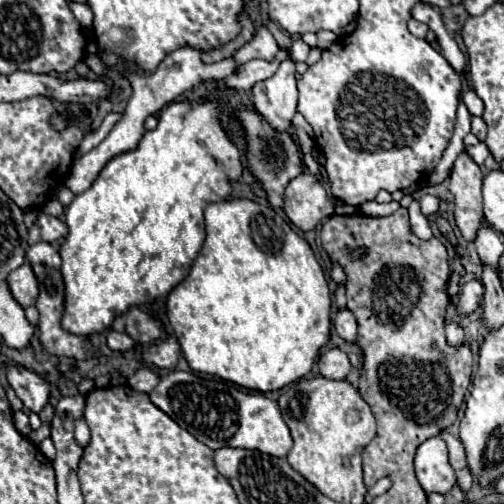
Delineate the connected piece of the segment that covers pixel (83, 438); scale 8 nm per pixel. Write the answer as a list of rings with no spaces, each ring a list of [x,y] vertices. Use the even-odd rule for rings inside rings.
[[[77,419],[75,421],[75,439],[81,447],[85,447],[89,443],[89,427],[85,419]]]

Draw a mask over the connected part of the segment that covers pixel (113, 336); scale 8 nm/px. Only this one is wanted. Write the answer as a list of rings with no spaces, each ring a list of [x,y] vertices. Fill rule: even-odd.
[[[109,331],[107,333],[107,345],[113,351],[129,351],[135,347],[135,341],[127,335],[127,333],[117,333],[117,331]]]

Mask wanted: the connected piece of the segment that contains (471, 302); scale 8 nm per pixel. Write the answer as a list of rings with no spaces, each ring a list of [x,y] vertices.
[[[473,279],[473,281],[467,281],[463,287],[461,287],[461,293],[459,293],[459,303],[457,303],[457,311],[461,315],[469,315],[473,313],[483,301],[483,285]]]

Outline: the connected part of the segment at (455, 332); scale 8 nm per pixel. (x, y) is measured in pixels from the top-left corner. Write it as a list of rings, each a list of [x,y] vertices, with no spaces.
[[[449,321],[447,325],[445,325],[445,331],[447,331],[447,341],[451,343],[451,345],[461,345],[463,343],[463,329],[461,329],[461,325],[459,323],[455,323],[455,321]]]

